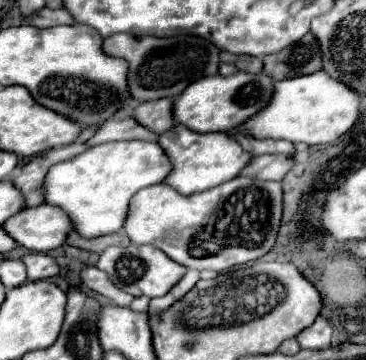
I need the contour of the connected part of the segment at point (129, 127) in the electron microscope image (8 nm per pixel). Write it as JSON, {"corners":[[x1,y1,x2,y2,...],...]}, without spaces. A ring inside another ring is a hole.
{"corners":[[133,118,125,120,107,120,93,138,89,138,87,146,97,146,103,142,115,142,115,140,157,140,157,134,145,130,139,126]]}

